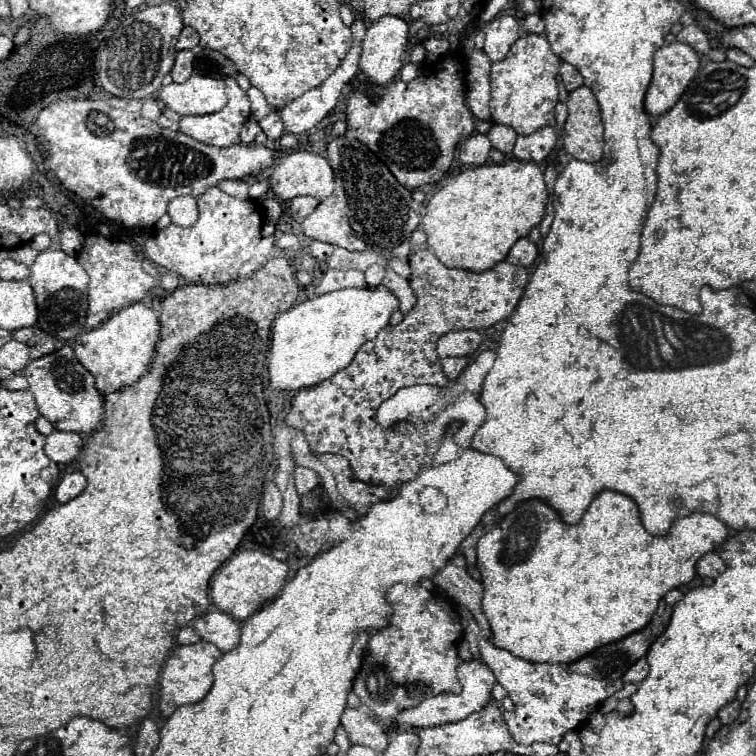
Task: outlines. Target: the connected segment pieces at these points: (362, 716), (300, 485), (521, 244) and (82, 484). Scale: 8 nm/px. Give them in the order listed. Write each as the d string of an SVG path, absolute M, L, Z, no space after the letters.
M364 706L346 708L346 712L342 714L342 728L348 732L350 744L364 744L372 750L386 748L384 728L372 718L372 714Z
M298 466L298 468L294 470L294 478L296 478L297 493L300 494L300 496L304 496L304 494L308 494L308 492L322 486L318 474L316 474L314 470L310 470L310 468L302 468L302 466Z
M520 238L512 246L512 250L510 250L506 260L510 264L518 264L518 266L526 266L528 268L528 266L532 266L536 262L536 256L538 256L538 250L536 250L534 242L530 242L530 238Z
M70 472L60 480L60 484L56 488L56 498L60 502L68 502L68 500L80 496L80 492L84 488L86 488L86 476L82 472Z

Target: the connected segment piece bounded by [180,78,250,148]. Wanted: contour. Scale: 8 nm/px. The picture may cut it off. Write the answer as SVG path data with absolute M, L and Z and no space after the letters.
M226 78L226 94L228 104L222 110L204 116L184 116L180 120L180 132L220 148L238 144L240 128L250 116L250 102L234 78Z

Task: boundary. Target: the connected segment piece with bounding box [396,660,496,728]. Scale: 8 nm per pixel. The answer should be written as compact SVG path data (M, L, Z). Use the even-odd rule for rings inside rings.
M470 660L470 662L462 662L458 666L458 676L468 676L468 680L462 678L460 694L448 692L448 694L430 696L428 700L420 702L416 708L406 708L404 712L400 712L400 716L396 716L396 722L402 726L408 726L408 728L430 728L430 726L440 726L440 724L448 724L448 722L460 722L466 716L470 716L472 712L480 710L490 700L490 690L492 690L492 684L496 682L494 674L482 662Z

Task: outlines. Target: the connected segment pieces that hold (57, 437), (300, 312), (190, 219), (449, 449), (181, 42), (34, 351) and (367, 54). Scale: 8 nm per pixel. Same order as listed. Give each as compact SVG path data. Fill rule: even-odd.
M52 432L46 438L44 452L56 464L68 462L68 460L72 460L72 458L78 456L80 442L82 440L80 440L80 436L76 432Z
M376 286L328 292L280 312L272 324L272 350L268 358L270 388L300 390L332 378L354 360L364 342L376 338L396 308L398 298L388 288Z
M178 196L168 204L168 214L178 226L192 226L198 218L196 200L192 196Z
M452 424L452 426L448 428L448 432L446 432L446 436L444 436L444 440L442 440L442 446L440 446L440 450L436 452L436 456L434 456L434 464L450 462L450 460L456 456L456 442L454 442L454 434L456 434L458 426L460 426L460 424Z
M186 26L182 32L180 32L180 36L178 36L178 42L176 42L176 50L192 50L194 46L198 46L198 34L190 28L190 26Z
M20 328L20 330L14 332L14 338L30 346L30 356L32 358L40 358L44 354L50 354L50 352L56 352L56 350L62 348L60 340L50 338L40 328Z
M382 16L380 20L368 26L368 34L362 42L362 56L360 56L360 72L368 76L370 84L390 84L400 76L402 66L406 64L408 46L408 24L398 16Z

